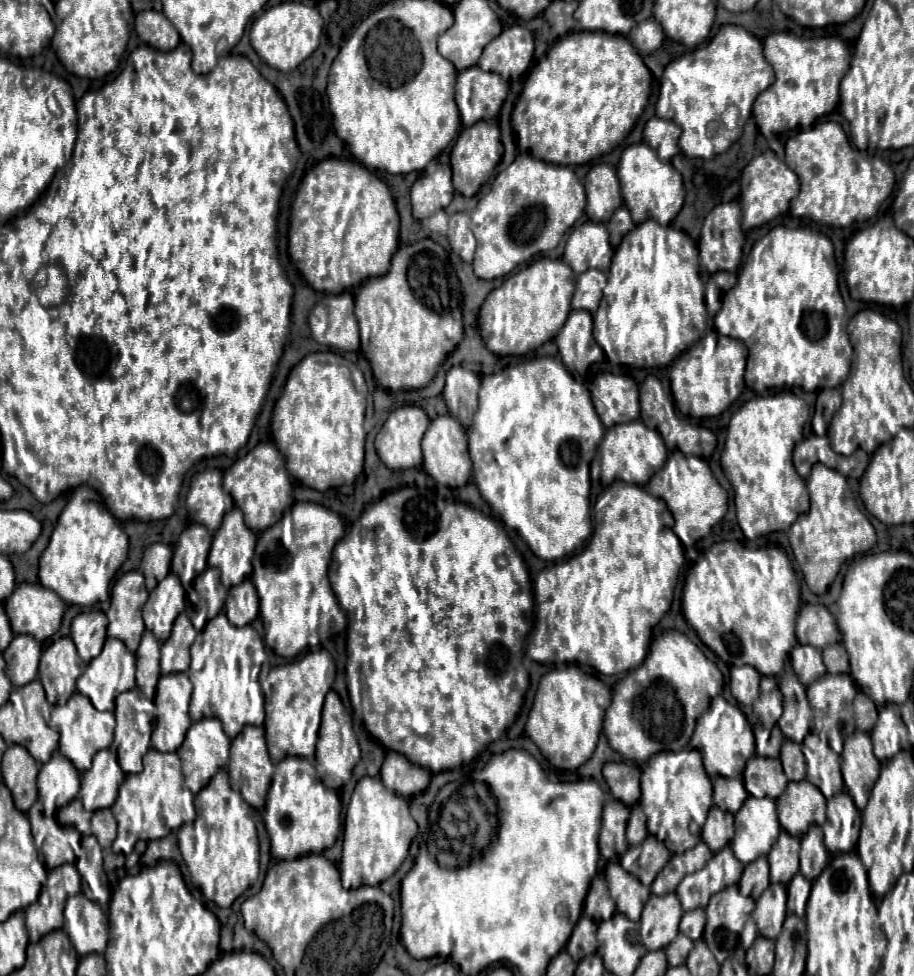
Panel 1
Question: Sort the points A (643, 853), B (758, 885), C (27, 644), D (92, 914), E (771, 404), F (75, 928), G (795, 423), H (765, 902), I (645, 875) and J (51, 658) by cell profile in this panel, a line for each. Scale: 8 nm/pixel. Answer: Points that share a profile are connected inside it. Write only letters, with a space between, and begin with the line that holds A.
A I
B
C
D F
E G
H
J

